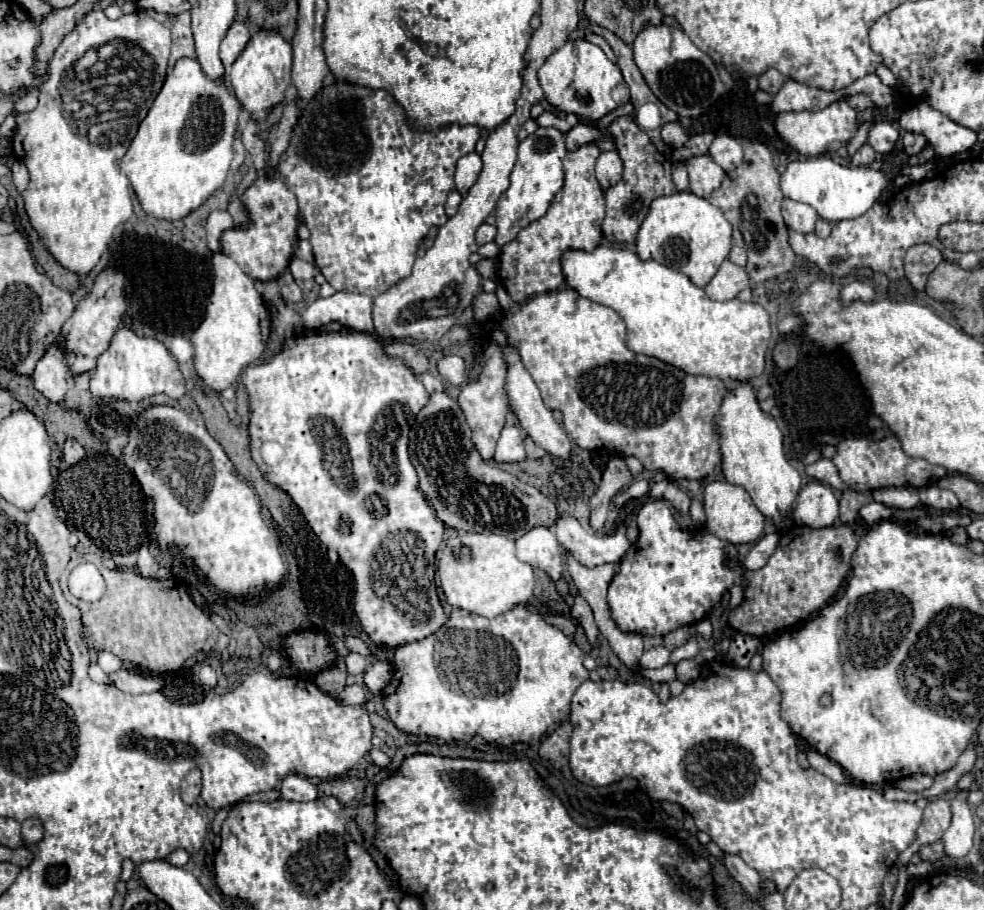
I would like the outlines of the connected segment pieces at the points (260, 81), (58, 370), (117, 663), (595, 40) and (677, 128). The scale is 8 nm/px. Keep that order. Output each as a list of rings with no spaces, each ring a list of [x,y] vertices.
[[[260,28],[248,40],[244,52],[236,58],[228,72],[230,88],[240,100],[242,108],[258,122],[262,122],[272,106],[284,100],[284,92],[290,86],[290,68],[292,68],[292,46],[280,36],[280,32]]]
[[[52,344],[36,364],[32,376],[34,388],[38,388],[38,392],[42,392],[42,396],[46,396],[48,400],[54,400],[54,404],[64,404],[68,392],[66,374],[68,368],[64,364],[64,356],[56,350],[56,344]]]
[[[98,652],[98,666],[106,672],[106,674],[110,674],[110,672],[116,672],[120,666],[122,666],[122,660],[120,658],[116,658],[114,654],[110,654],[110,652]]]
[[[590,33],[586,36],[586,39],[593,44],[596,44],[597,46],[600,46],[600,48],[603,49],[604,53],[607,55],[608,58],[610,58],[613,62],[616,63],[616,56],[613,52],[613,50],[610,48],[609,44],[602,38],[601,36],[598,36],[594,33]]]
[[[670,122],[662,126],[662,140],[666,144],[670,144],[672,148],[682,148],[682,144],[686,144],[690,136],[686,134],[686,130],[678,124],[678,122]]]

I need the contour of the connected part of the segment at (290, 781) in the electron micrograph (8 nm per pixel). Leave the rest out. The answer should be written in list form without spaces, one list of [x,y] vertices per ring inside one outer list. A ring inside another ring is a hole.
[[[290,774],[282,780],[282,788],[280,788],[280,798],[282,800],[290,800],[290,802],[310,802],[318,796],[318,790],[314,784],[310,784],[308,778],[298,776],[298,774]]]

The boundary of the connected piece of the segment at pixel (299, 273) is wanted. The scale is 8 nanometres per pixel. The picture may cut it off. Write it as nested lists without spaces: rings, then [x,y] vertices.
[[[294,258],[290,262],[290,272],[296,280],[308,280],[308,278],[314,278],[318,274],[318,268],[312,262],[304,262],[304,260]]]

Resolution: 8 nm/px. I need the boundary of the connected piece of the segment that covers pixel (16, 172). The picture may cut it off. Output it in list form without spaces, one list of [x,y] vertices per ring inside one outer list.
[[[14,162],[12,164],[12,180],[16,184],[18,192],[24,192],[24,188],[28,186],[28,170],[22,162]]]

